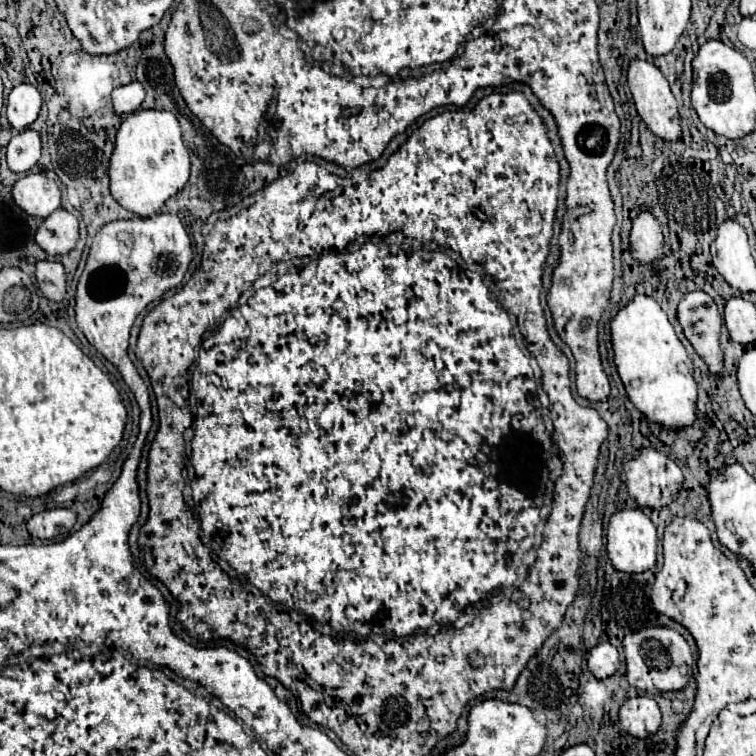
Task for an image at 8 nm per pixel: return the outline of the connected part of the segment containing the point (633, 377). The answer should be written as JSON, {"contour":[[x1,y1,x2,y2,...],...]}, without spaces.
{"contour":[[636,295,624,309,616,313,610,327,614,363,632,405,650,423,658,423,668,431,694,425,698,385,692,377,692,361,660,305,646,295]]}

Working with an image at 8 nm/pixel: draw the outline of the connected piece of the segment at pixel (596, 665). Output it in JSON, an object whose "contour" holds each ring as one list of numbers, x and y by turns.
{"contour":[[598,643,596,647,590,649,590,657,588,657,588,667,592,671,594,677,598,679,606,679,610,675,614,675,620,667,620,653,616,651,616,647,612,647,610,643]]}

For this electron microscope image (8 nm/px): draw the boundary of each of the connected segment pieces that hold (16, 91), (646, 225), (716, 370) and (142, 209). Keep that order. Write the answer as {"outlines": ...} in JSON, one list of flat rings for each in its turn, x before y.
{"outlines":[[[22,83,14,87,8,95,8,103,6,103,8,121,12,123,14,129,22,131,36,121,40,113,40,105,42,105,42,97,38,89,30,83]],[[640,211,630,231,630,253,634,259,652,263,664,257,662,227,650,211]],[[704,291,686,293,678,303,678,323,694,351,708,365,710,375,720,377,724,369,720,349,722,313,716,301]],[[134,111,132,115,128,115,116,133,114,153,110,157,107,171,110,193,124,209,140,217,154,215,166,203,166,199,176,195,188,183,190,176,190,155,182,141,178,119,168,111]]]}

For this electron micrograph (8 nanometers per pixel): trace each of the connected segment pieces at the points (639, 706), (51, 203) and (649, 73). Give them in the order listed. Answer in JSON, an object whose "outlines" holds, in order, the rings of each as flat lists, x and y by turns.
{"outlines":[[[632,697,620,707,620,725,632,737,650,737,658,731,662,721,660,709,652,697]],[[30,173,18,179,12,187,12,197,28,215,40,219,46,219,62,205,60,187,54,179,48,179,42,173]],[[632,61,628,69,628,87,634,97,634,105,646,127,660,139,664,141,678,141,682,137,682,127,680,127,680,115,678,115,678,103,670,91,670,85,662,71,648,63,648,61]]]}

